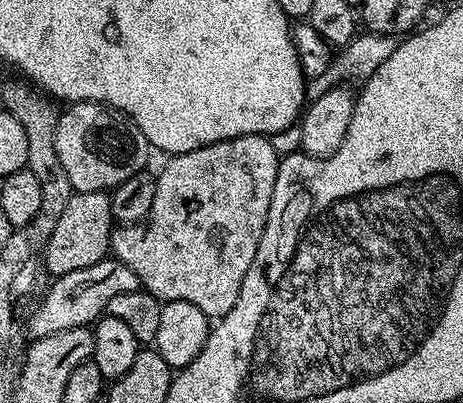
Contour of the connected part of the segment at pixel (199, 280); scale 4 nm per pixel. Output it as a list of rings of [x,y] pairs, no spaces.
[[[238,136],[232,140],[222,140],[192,152],[181,152],[170,157],[171,160],[160,172],[157,172],[153,206],[146,220],[137,224],[125,224],[116,227],[111,234],[111,252],[114,259],[120,260],[133,274],[137,274],[144,292],[153,294],[161,302],[168,300],[184,300],[193,302],[197,310],[201,310],[209,318],[222,318],[233,310],[233,302],[237,302],[237,294],[241,294],[241,286],[245,282],[245,274],[249,274],[249,266],[253,266],[253,258],[257,254],[257,246],[261,242],[261,234],[265,230],[265,222],[269,218],[269,206],[273,202],[273,186],[277,182],[277,170],[281,153],[273,150],[270,139],[266,136]]]

